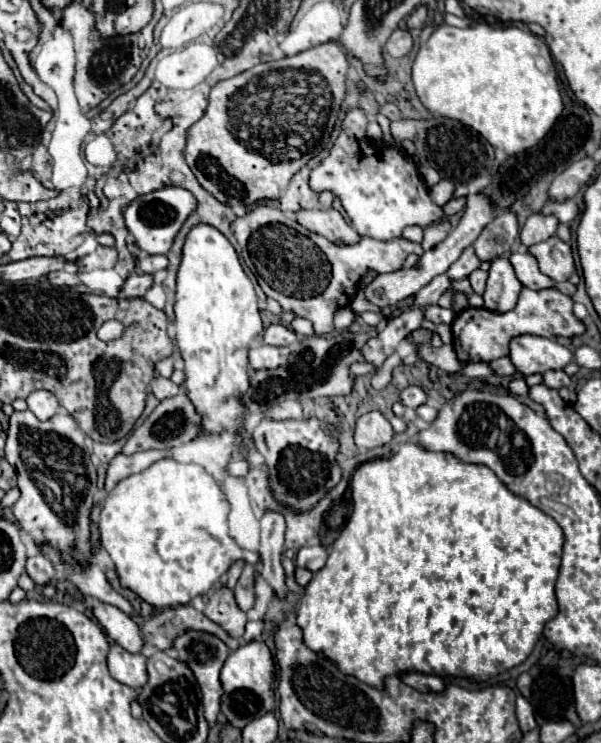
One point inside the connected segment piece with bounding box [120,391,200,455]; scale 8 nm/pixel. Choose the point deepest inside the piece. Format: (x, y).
(175, 421)

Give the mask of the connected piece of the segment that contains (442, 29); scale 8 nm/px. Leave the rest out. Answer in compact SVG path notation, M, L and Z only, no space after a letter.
M478 23L476 27L458 29L440 25L420 47L412 65L412 81L422 105L428 111L462 121L464 125L476 129L492 147L502 149L508 155L534 147L552 129L564 109L550 49L544 45L542 37L518 27Z

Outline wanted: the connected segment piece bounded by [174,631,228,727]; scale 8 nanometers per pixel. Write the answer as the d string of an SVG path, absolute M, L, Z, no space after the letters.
M186 631L174 641L174 649L178 653L178 659L184 661L196 675L198 685L202 689L202 703L204 703L204 717L210 727L214 727L218 713L220 713L220 697L222 697L222 685L220 685L220 669L228 657L228 647L210 633L198 633L198 631Z

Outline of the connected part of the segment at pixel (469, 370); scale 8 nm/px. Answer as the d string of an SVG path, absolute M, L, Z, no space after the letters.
M468 363L458 373L460 375L468 375L468 377L490 377L490 375L494 375L488 363Z

